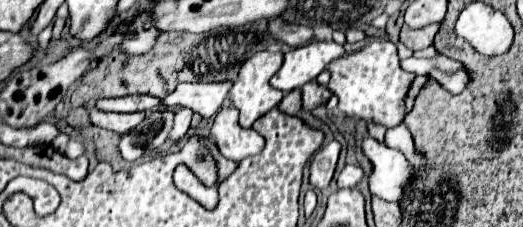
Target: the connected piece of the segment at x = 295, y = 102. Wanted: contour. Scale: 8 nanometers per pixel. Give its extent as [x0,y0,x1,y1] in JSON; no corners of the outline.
[278,90,302,116]

